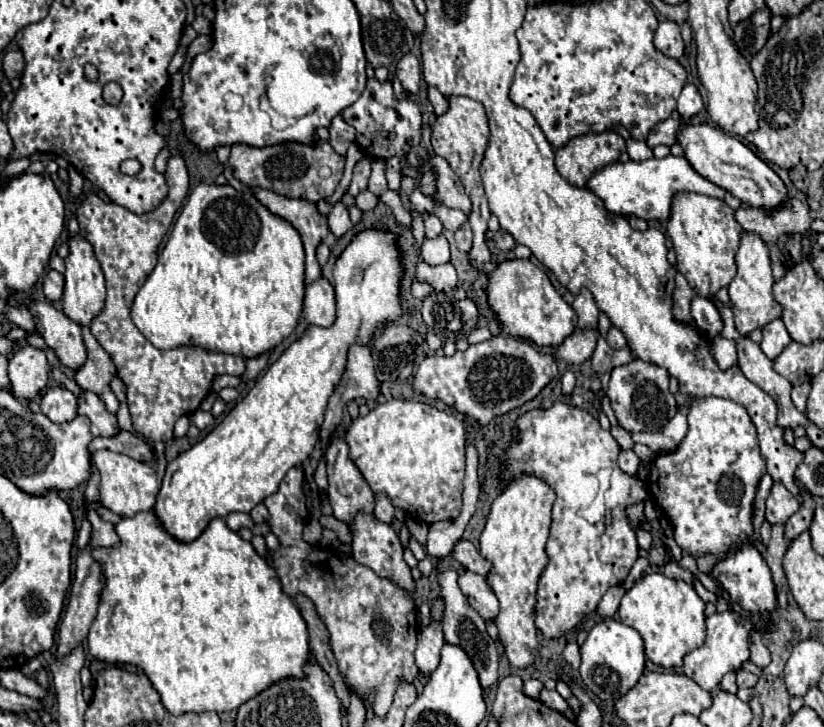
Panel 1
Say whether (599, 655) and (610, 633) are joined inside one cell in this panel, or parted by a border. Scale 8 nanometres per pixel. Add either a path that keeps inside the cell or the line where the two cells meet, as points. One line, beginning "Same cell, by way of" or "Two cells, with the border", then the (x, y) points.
Same cell, by way of (599, 646)

